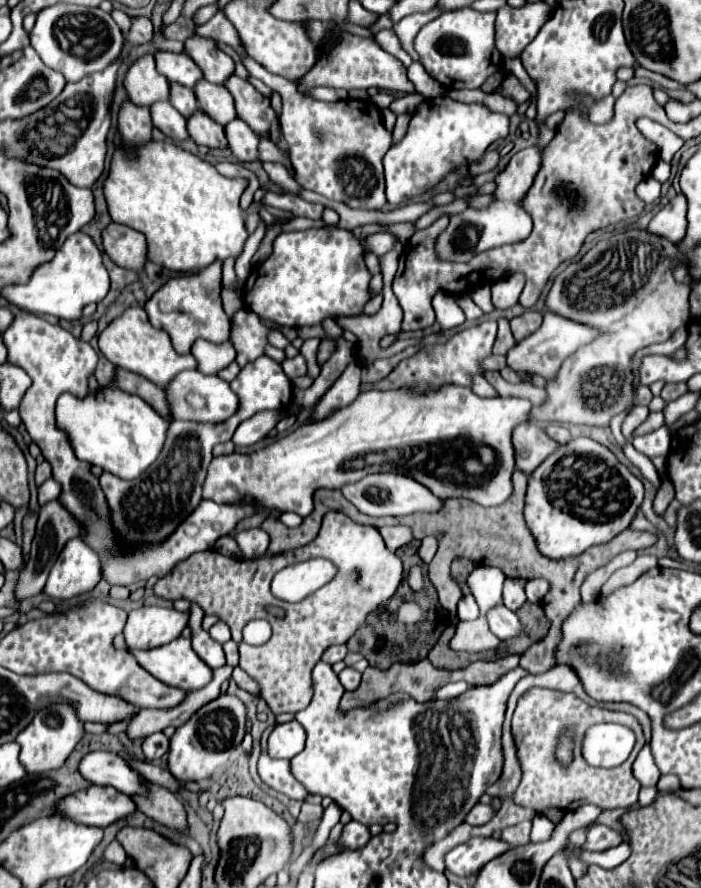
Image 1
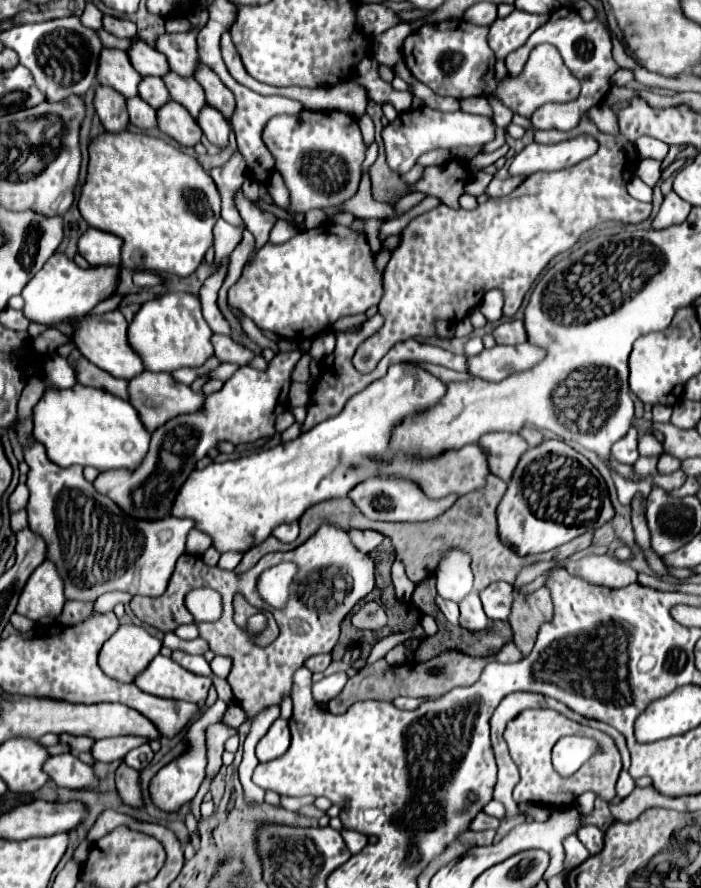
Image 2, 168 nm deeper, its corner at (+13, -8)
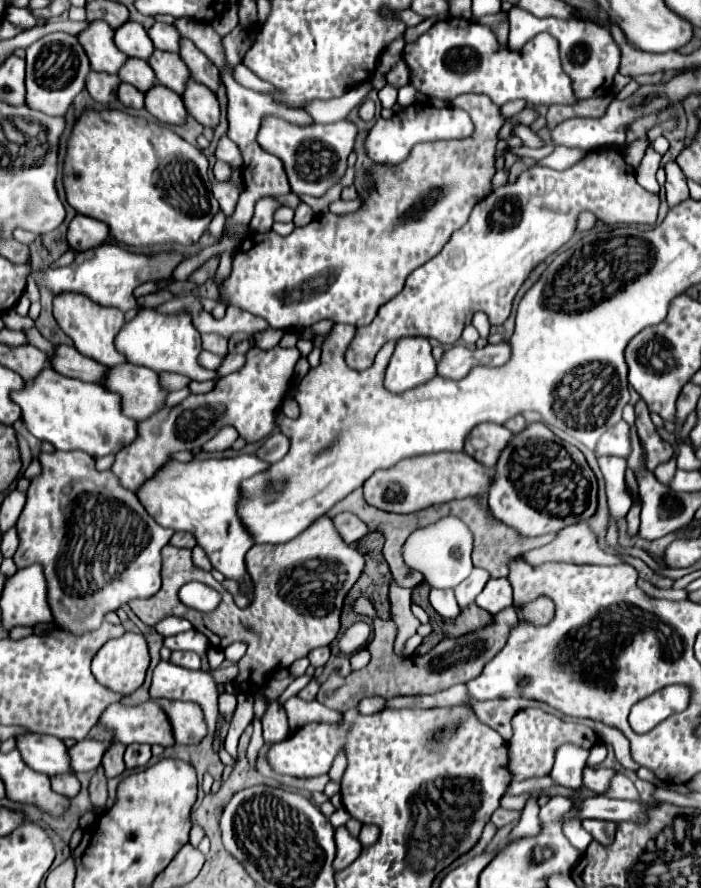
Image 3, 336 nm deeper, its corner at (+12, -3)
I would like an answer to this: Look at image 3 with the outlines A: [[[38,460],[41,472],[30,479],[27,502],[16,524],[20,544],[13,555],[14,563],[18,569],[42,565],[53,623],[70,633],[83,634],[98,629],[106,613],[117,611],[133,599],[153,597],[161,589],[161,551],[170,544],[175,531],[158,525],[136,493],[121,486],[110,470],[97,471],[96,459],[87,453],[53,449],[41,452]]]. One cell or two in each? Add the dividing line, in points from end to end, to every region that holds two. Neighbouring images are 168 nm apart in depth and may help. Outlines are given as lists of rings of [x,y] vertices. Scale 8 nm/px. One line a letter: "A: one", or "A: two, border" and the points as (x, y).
A: one

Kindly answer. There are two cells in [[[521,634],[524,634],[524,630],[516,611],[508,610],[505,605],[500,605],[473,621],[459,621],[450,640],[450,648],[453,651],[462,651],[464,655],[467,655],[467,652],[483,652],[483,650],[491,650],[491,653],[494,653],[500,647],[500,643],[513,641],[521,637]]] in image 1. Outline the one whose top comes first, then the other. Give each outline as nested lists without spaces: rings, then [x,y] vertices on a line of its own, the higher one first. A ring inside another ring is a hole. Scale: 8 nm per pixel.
[[[505,605],[497,606],[486,614],[489,628],[500,643],[513,641],[524,634],[520,617]]]
[[[480,615],[473,621],[459,621],[450,640],[450,648],[453,651],[462,651],[464,655],[483,650],[494,653],[498,647],[500,641],[491,632],[486,615]]]

